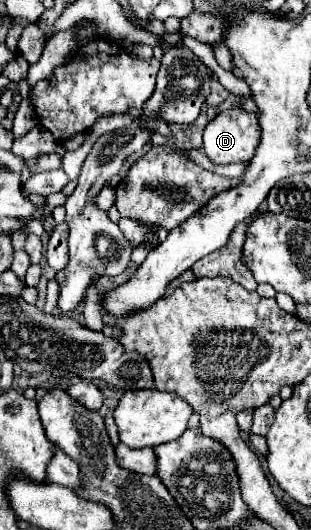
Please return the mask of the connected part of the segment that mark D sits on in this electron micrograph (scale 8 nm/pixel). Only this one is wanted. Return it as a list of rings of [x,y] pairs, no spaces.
[[[240,108],[220,112],[212,122],[208,122],[204,130],[204,152],[214,164],[230,164],[230,162],[248,162],[256,150],[256,142],[260,138],[260,126],[256,126],[256,114]]]

